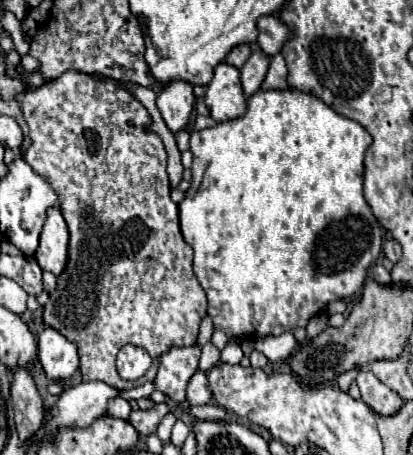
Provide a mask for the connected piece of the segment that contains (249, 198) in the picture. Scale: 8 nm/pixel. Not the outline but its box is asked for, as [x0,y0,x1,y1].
[178,89,382,339]

